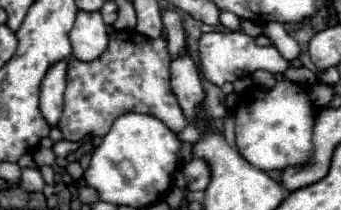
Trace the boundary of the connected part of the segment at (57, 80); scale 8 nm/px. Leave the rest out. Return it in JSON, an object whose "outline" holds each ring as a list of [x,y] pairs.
{"outline":[[[66,60],[52,64],[42,80],[42,86],[40,86],[40,110],[50,126],[56,126],[58,118],[62,114],[62,96],[64,96],[64,88],[66,88],[66,72],[68,72]]]}

